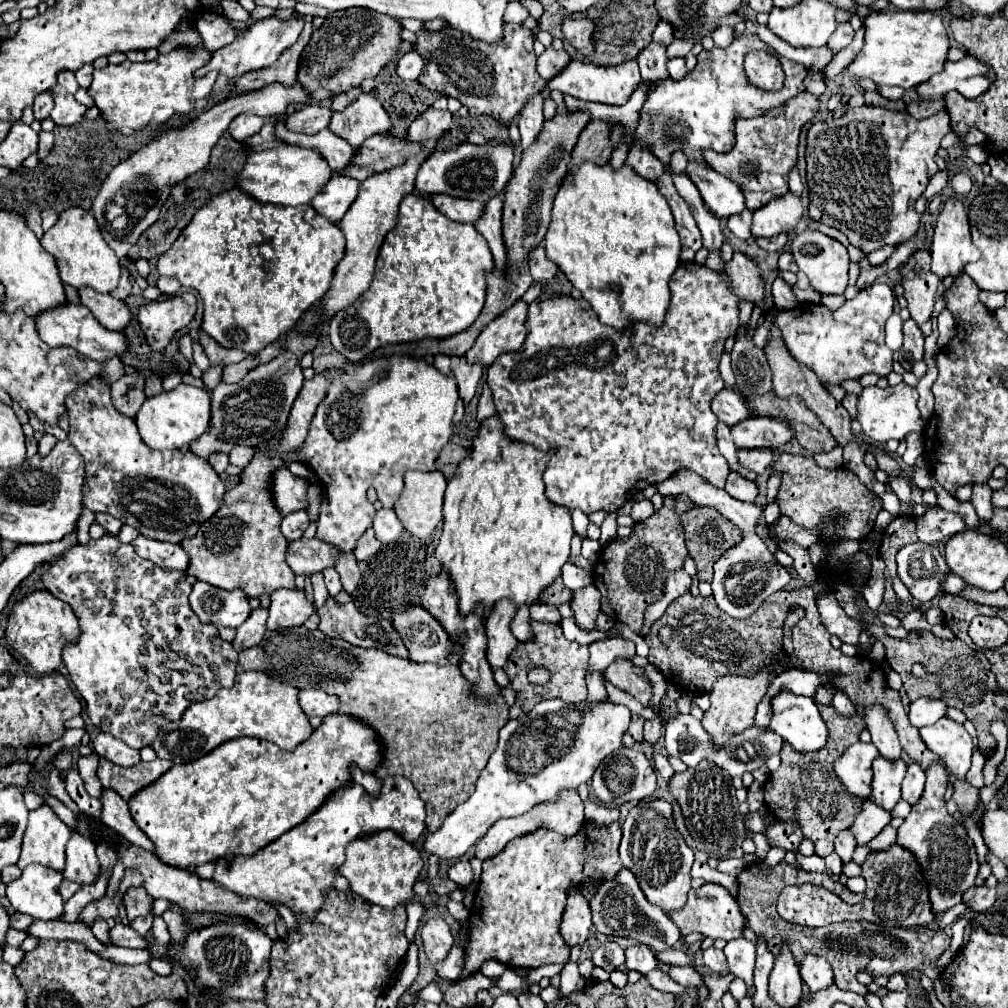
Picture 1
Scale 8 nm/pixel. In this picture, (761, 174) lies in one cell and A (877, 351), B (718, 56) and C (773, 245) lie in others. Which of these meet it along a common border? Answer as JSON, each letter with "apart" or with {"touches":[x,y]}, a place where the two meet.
{"A":"apart","B":{"touches":[745,118]},"C":"apart"}

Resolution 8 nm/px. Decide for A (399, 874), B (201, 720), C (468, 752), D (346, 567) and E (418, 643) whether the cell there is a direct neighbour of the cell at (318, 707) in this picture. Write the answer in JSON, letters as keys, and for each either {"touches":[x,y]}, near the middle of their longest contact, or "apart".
{"A":"apart","B":{"touches":[299,704]},"C":{"touches":[326,692]},"D":"apart","E":"apart"}

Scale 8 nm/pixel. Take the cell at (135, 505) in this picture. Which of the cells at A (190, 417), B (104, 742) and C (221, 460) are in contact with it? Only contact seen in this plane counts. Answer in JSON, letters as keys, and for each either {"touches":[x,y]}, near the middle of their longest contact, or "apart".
{"A":{"touches":[148,445]},"B":"apart","C":{"touches":[212,467]}}

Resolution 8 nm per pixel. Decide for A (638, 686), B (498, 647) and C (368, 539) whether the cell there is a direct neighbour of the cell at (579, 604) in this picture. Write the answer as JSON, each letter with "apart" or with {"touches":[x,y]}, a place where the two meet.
{"A":"apart","B":"apart","C":"apart"}

